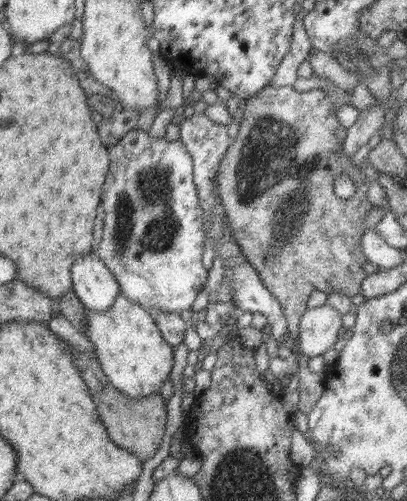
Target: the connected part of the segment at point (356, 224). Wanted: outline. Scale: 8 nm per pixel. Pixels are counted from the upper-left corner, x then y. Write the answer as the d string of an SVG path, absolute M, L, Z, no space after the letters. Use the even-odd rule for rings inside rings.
M268 85L262 89L255 97L248 97L246 108L244 110L243 119L239 122L239 131L235 140L231 142L231 146L227 149L224 157L221 159L219 170L217 171L217 184L219 185L217 193L219 194L219 201L225 209L225 217L227 219L228 227L238 244L239 250L243 254L245 260L256 269L255 272L258 277L263 281L266 289L277 297L280 306L288 320L288 330L290 344L297 343L297 335L300 331L300 319L307 311L308 298L312 295L312 291L323 291L329 296L332 294L340 293L346 297L352 297L357 293L361 293L363 279L367 276L362 265L366 263L366 257L361 251L361 238L365 233L364 219L368 216L368 212L372 210L373 206L368 203L367 192L369 190L370 180L366 177L365 169L361 166L352 164L352 157L347 156L343 150L343 141L347 136L347 129L337 119L338 113L334 113L332 109L332 99L320 88L302 89L298 92L293 86L282 85ZM336 175L348 175L351 179L353 186L352 194L341 199L336 196L334 192L334 181Z

